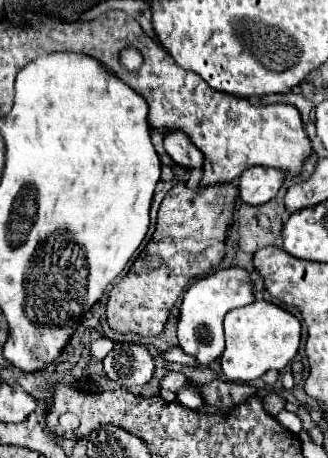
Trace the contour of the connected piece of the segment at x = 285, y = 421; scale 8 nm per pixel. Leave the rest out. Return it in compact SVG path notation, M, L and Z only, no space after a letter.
M282 409L282 411L276 415L276 421L278 421L282 427L286 427L288 431L292 431L292 433L298 433L298 431L302 429L302 421L300 421L294 413L290 413L290 411L286 411L286 409Z

